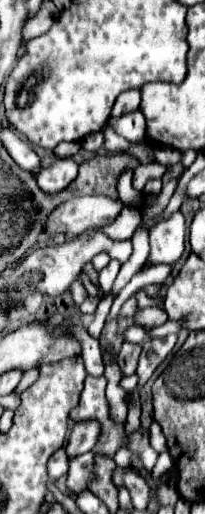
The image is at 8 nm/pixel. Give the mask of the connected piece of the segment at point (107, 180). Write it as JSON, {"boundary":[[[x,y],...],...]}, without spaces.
{"boundary":[[[98,154],[80,164],[76,180],[70,184],[74,194],[104,194],[116,198],[116,178],[124,168],[136,168],[140,162],[128,154]]]}

